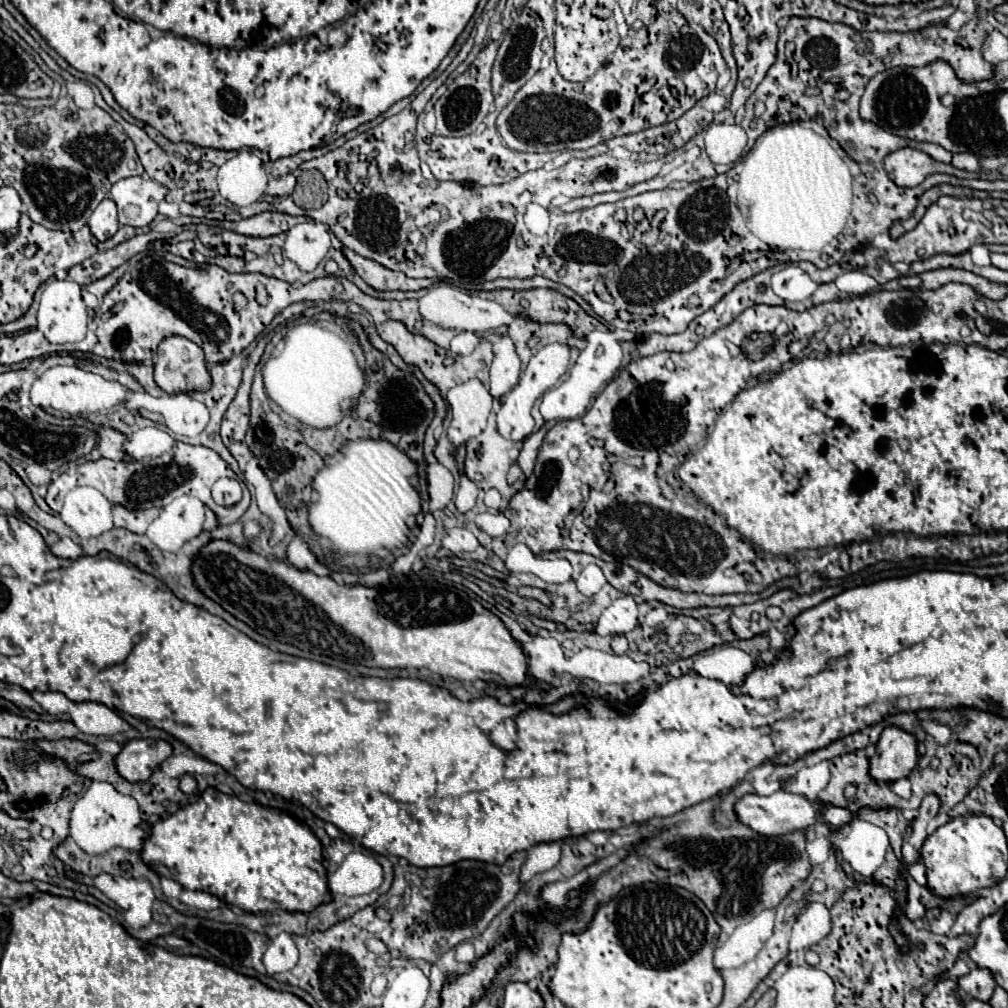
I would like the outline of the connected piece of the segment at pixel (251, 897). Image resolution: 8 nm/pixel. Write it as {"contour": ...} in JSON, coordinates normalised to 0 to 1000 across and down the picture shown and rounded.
{"contour":[[[204,782],[194,796],[188,796],[167,812],[151,817],[149,827],[143,831],[139,849],[153,865],[157,865],[157,869],[171,871],[185,883],[206,885],[220,895],[250,907],[272,903],[308,905],[315,897],[327,893],[327,883],[323,881],[323,861],[319,855],[319,837],[304,817],[298,817],[278,804],[244,798],[234,790],[220,788],[214,782]]]}

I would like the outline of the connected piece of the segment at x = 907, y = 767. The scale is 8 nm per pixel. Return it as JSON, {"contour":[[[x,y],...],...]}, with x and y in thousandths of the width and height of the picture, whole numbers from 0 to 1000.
{"contour":[[[881,720],[869,738],[867,752],[863,752],[863,772],[867,776],[889,776],[899,772],[909,756],[911,744],[907,730],[889,720]]]}

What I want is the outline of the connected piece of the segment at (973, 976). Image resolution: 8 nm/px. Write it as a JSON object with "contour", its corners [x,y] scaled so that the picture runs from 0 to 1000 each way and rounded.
{"contour":[[[968,960],[968,962],[964,962],[962,966],[950,970],[950,978],[952,978],[956,984],[964,986],[966,990],[980,994],[982,988],[984,988],[984,984],[986,984],[986,980],[988,980],[988,974],[986,974],[986,968],[984,968],[982,962],[978,962],[978,960]]]}

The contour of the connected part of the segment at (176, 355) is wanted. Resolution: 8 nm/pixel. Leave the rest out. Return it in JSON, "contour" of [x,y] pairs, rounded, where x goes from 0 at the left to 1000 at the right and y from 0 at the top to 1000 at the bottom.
{"contour":[[[169,333],[163,335],[157,341],[157,349],[153,355],[153,379],[167,391],[177,389],[192,389],[192,387],[206,387],[210,381],[210,375],[204,367],[202,349],[192,339],[181,335],[181,333]]]}

